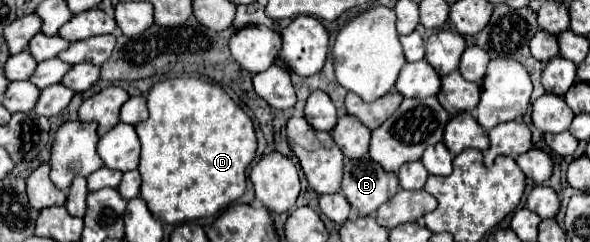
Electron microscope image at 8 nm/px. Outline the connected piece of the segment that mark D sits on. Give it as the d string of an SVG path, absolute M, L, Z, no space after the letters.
M166 79L148 95L150 117L136 125L142 157L140 197L160 221L178 225L226 209L246 189L246 167L256 157L252 119L216 83Z

